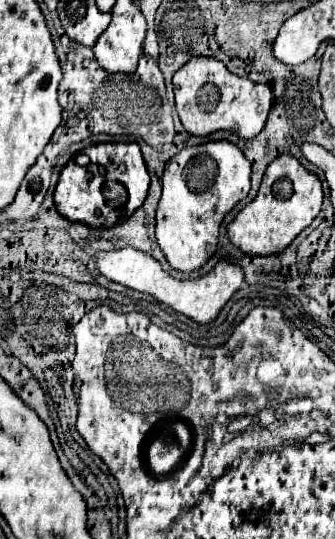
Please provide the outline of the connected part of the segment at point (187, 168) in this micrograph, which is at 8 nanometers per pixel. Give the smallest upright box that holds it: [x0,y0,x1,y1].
[156,141,250,271]

